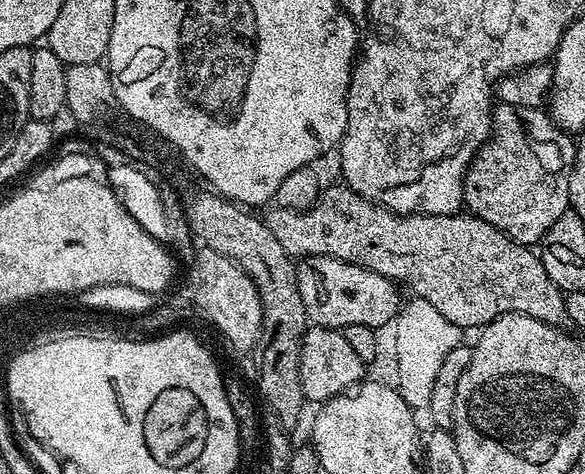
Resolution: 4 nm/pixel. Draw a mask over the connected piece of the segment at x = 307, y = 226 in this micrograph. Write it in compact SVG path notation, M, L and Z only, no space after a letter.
M325 187L308 208L272 206L267 209L266 223L270 234L278 238L288 256L329 256L366 270L374 270L374 274L382 274L387 280L399 282L405 289L412 288L413 297L430 302L430 306L434 306L442 318L450 318L450 322L454 322L454 326L461 330L483 329L485 324L496 319L498 313L517 312L557 326L567 321L565 293L552 281L550 274L546 274L546 266L540 261L539 255L529 245L519 244L490 226L490 222L471 214L401 216L399 212L391 212L389 208L359 196L353 188L339 187Z

